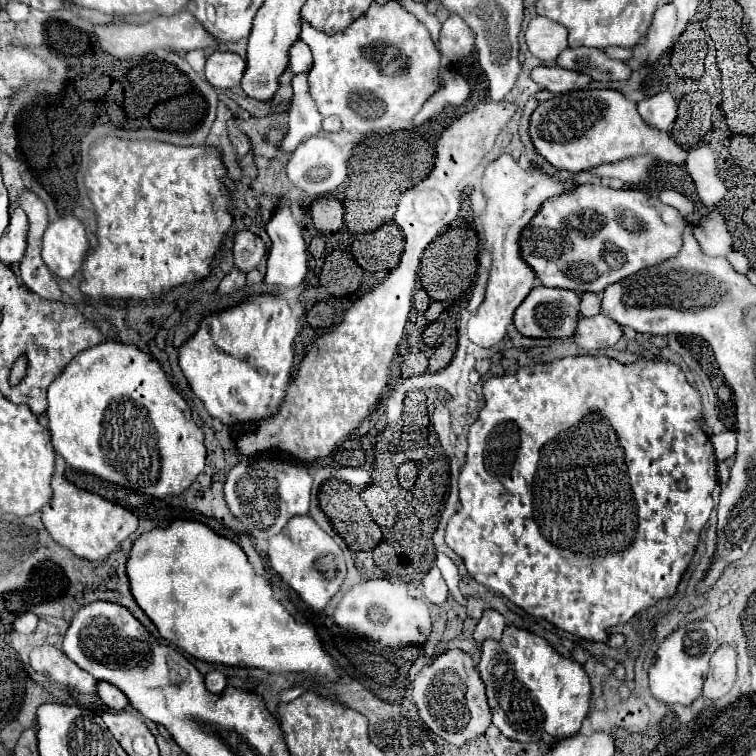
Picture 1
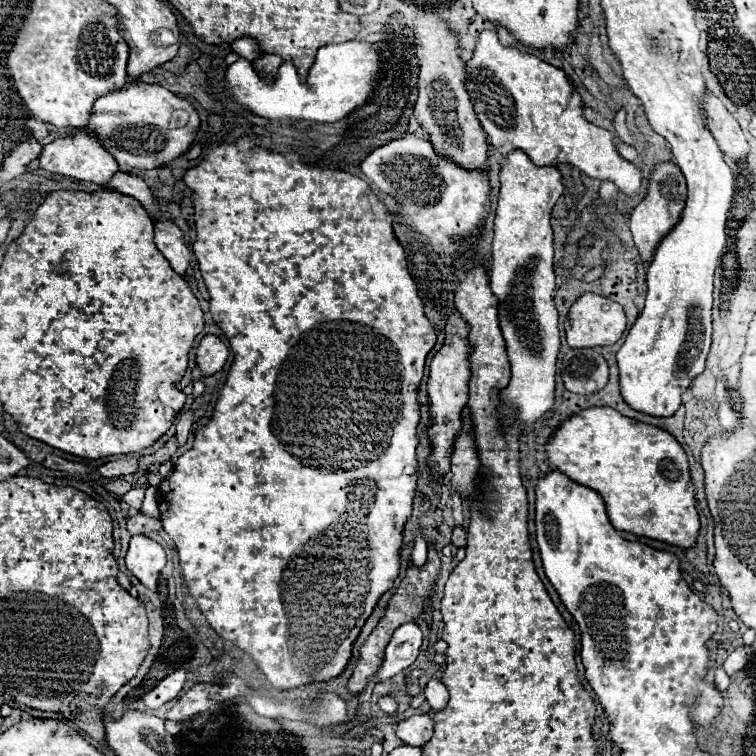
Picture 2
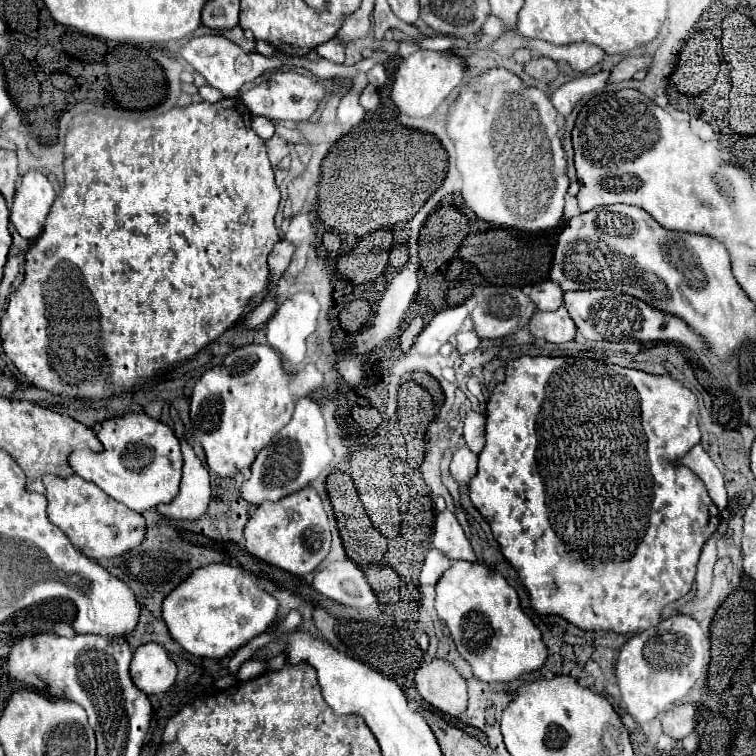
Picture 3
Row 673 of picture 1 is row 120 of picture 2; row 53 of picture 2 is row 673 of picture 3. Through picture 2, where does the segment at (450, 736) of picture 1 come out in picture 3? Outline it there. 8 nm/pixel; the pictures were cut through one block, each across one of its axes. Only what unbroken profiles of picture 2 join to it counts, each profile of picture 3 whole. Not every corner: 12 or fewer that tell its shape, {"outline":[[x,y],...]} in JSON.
{"outline":[[446,660],[416,672],[418,694],[458,718],[466,680]]}

